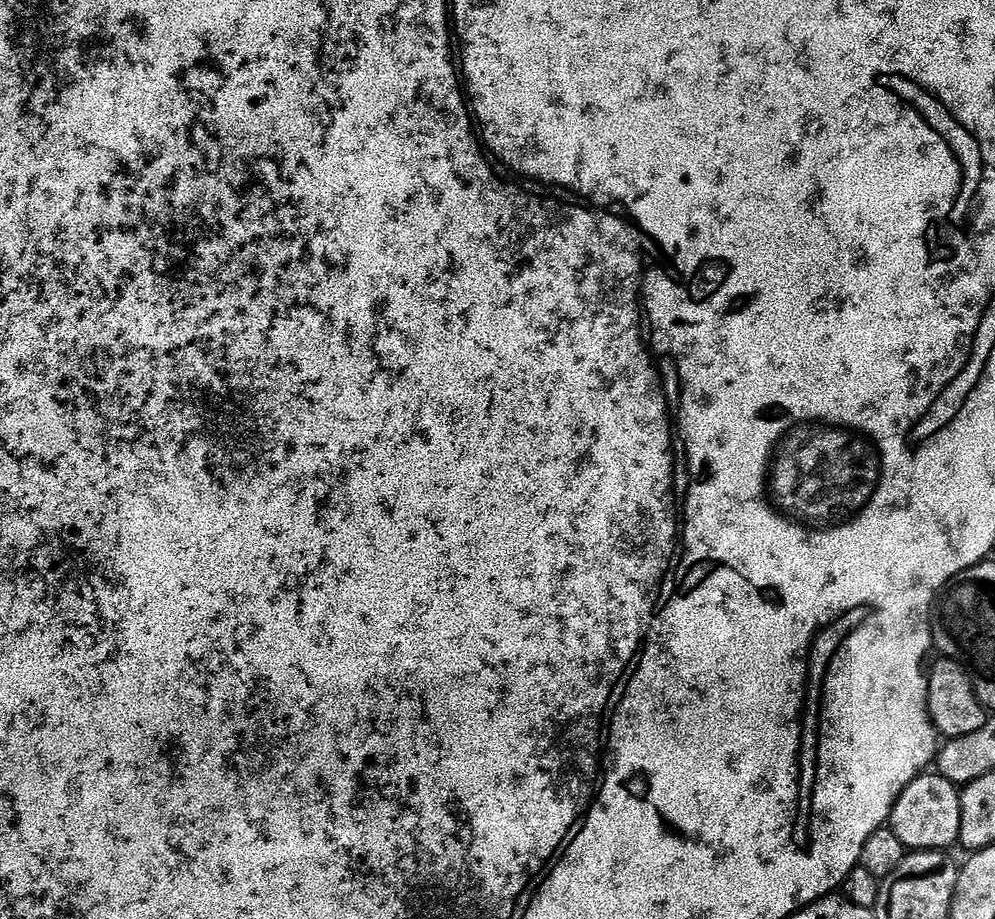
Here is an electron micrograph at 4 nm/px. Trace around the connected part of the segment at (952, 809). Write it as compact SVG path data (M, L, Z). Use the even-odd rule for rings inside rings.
M921 774L910 781L892 808L890 827L908 850L948 850L960 839L961 789L939 774Z

